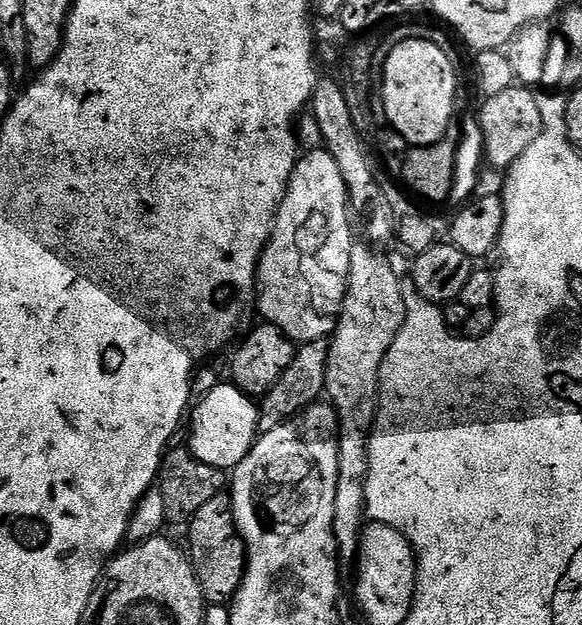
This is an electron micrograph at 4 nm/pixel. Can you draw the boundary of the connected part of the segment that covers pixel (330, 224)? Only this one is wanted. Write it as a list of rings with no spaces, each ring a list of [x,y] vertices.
[[[314,147],[303,152],[294,165],[290,185],[282,196],[278,216],[274,219],[274,232],[258,262],[256,294],[263,322],[275,325],[295,343],[321,341],[333,334],[346,297],[346,284],[350,278],[350,264],[356,248],[354,229],[350,226],[352,208],[347,196],[344,175],[340,165],[325,147]]]

